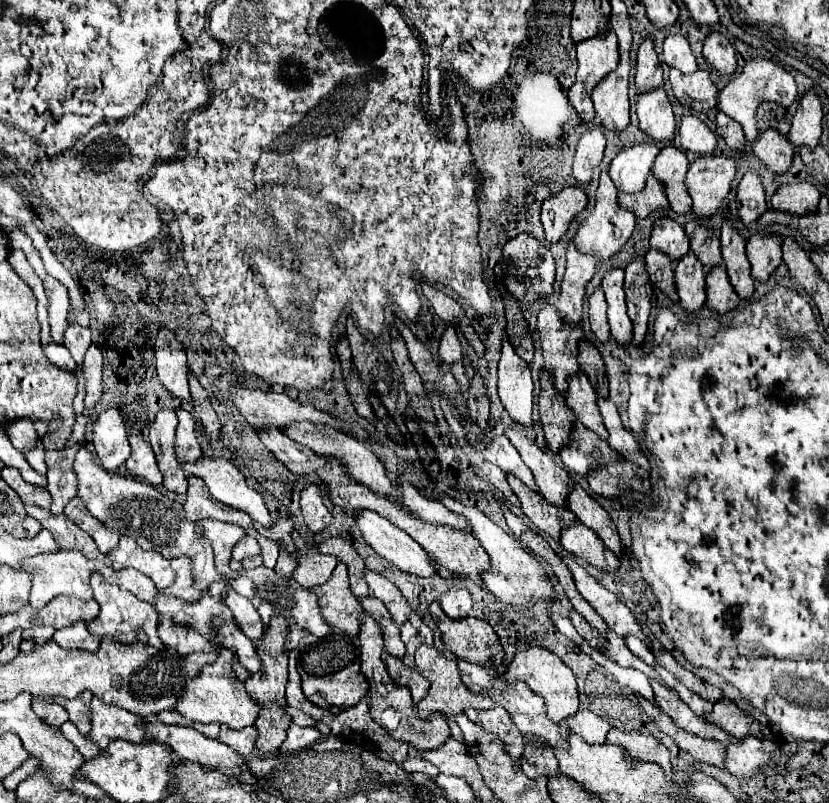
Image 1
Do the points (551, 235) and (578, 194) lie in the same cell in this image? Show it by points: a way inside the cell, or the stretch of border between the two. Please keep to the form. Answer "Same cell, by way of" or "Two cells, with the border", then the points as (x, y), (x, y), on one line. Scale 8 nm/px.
Same cell, by way of (558, 225)

